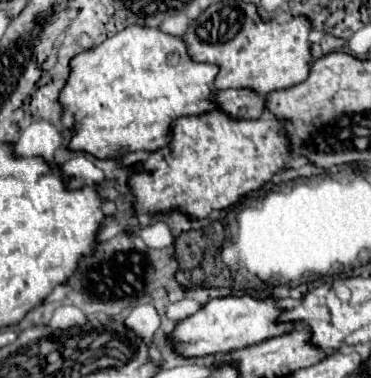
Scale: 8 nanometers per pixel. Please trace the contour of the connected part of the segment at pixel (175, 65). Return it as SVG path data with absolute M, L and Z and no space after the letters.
M130 25L108 37L98 47L82 51L72 57L70 75L60 91L60 107L74 115L70 151L84 151L96 159L114 159L128 151L156 151L170 141L170 125L178 117L202 115L216 109L212 101L212 81L218 75L216 65L194 63L186 55L186 45L180 37L166 35L154 27Z

